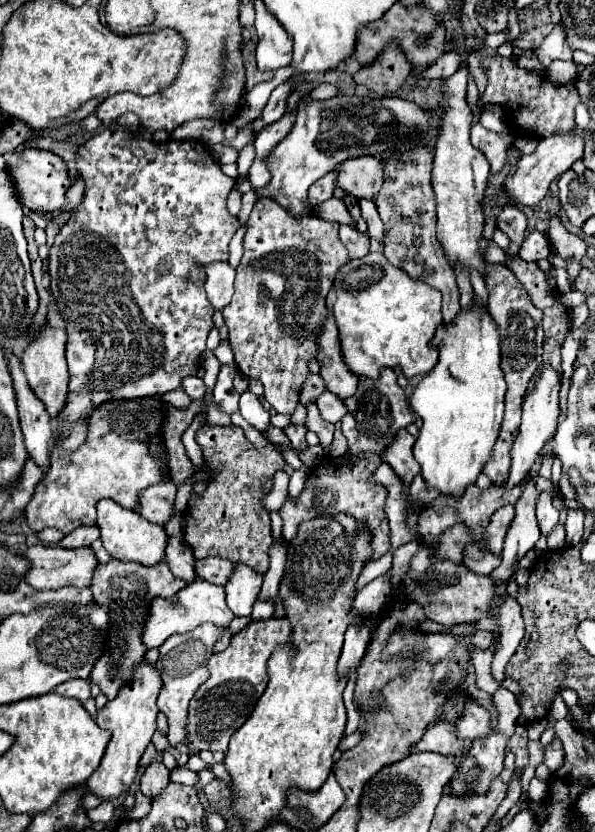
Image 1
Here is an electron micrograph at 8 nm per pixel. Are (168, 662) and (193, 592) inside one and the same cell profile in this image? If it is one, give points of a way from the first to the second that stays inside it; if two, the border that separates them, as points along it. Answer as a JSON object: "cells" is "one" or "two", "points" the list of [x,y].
{"cells":"two","points":[[159,649],[167,641],[167,638],[177,634],[192,632],[197,626],[204,623],[213,623],[215,626],[223,628]]}

